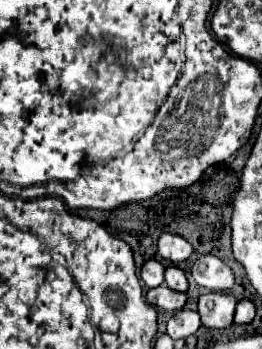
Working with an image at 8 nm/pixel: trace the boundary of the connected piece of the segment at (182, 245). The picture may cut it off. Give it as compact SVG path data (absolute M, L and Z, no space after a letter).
M164 232L158 240L158 256L166 262L172 262L172 264L184 262L192 254L192 250L194 250L192 244L178 234Z

